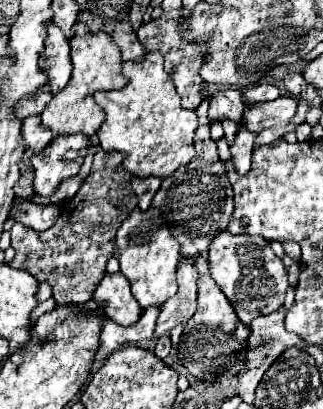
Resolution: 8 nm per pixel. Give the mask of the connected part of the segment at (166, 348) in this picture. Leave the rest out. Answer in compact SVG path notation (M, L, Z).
M165 333L165 335L159 337L153 353L155 353L159 359L165 359L165 357L169 355L169 351L171 351L171 337L169 337L169 333Z

